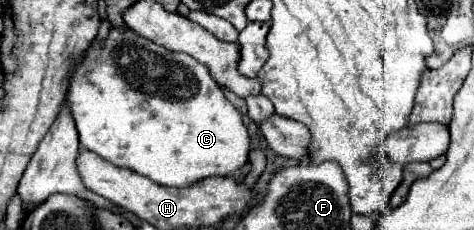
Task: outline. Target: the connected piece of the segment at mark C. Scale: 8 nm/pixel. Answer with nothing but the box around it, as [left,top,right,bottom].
[68,29,250,187]

